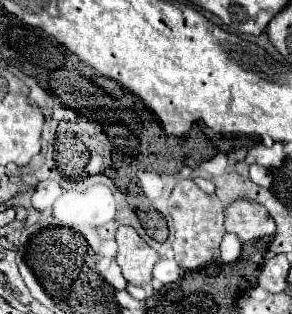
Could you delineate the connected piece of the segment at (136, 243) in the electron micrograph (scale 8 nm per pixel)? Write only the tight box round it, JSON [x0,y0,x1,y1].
[118,227,158,285]

